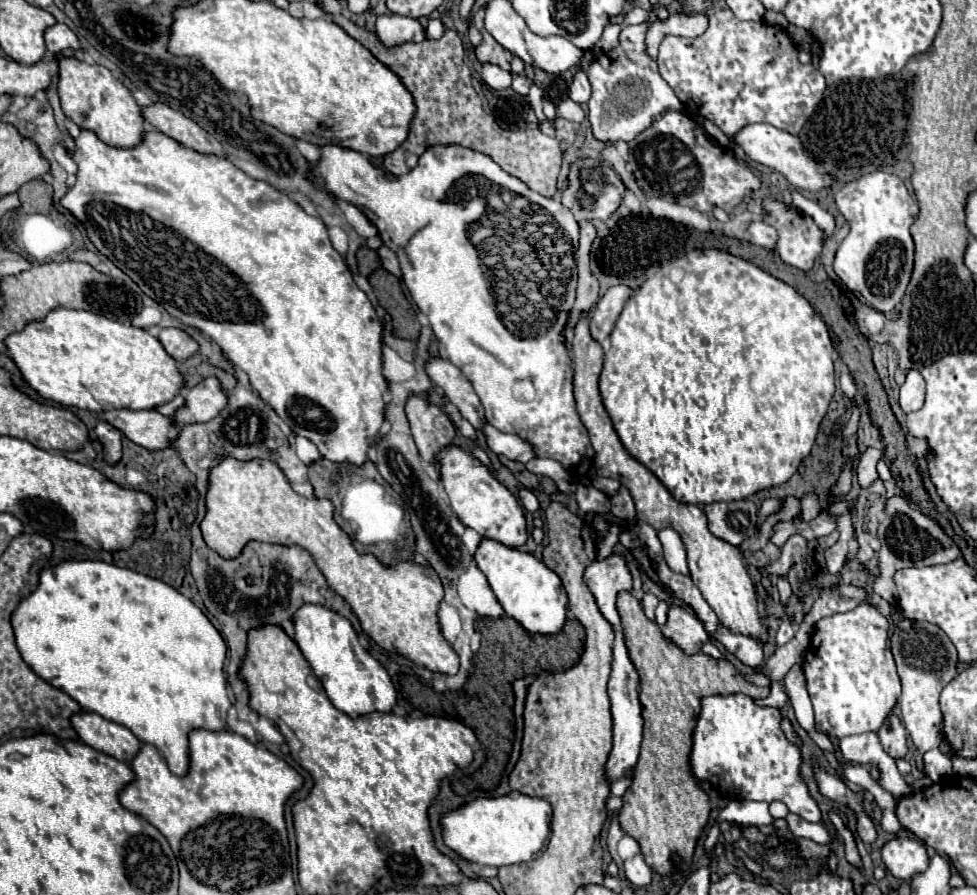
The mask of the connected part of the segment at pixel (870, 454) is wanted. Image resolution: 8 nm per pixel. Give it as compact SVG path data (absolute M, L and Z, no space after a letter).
M867 447L865 453L859 457L859 463L855 467L855 475L857 475L861 489L871 487L879 479L877 469L875 469L879 459L883 459L883 449L879 449L879 447Z

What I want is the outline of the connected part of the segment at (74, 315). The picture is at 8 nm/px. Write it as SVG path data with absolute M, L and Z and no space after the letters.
M53 309L41 321L29 321L23 331L5 337L5 347L25 383L39 397L63 407L89 411L153 409L171 401L183 387L177 361L145 329L111 321L79 309Z

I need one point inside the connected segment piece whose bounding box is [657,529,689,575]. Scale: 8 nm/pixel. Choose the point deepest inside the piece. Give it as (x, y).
(673, 549)

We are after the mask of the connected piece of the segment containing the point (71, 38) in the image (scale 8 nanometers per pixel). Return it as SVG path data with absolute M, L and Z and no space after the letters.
M55 23L51 27L45 29L45 45L51 53L59 53L63 49L81 49L79 39L75 37L75 33L65 25L65 23Z

